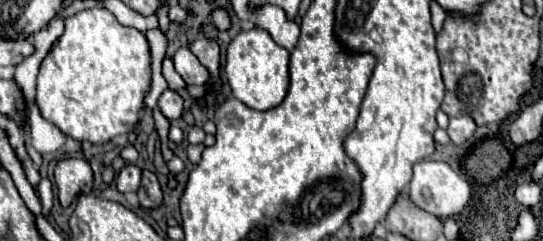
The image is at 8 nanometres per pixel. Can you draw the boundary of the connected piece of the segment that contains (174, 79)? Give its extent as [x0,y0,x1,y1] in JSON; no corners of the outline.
[163,57,185,91]

